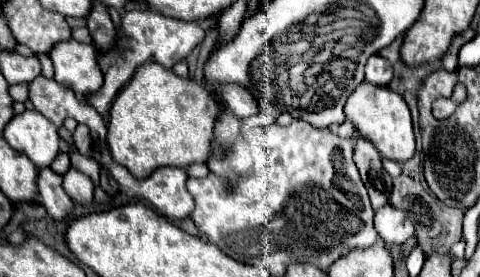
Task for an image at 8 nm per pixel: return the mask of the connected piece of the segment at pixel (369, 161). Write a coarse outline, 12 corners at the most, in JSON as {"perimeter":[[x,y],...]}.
{"perimeter":[[358,135],[354,163],[372,207],[388,203],[392,177],[372,143]]}

